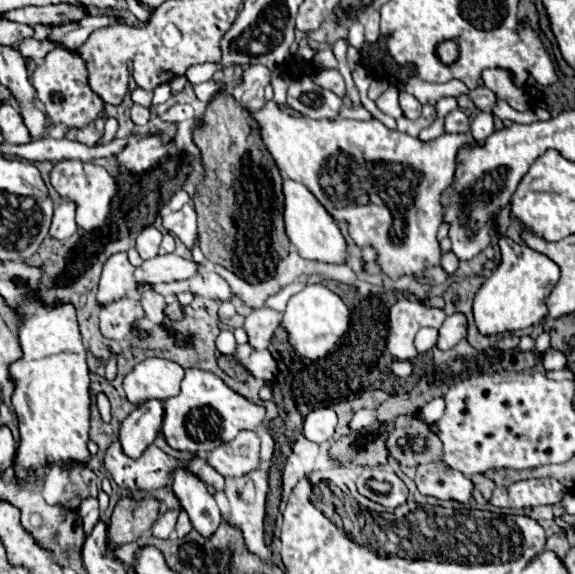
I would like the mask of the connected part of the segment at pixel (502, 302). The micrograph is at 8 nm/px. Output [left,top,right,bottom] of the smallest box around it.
[473,236,559,334]

